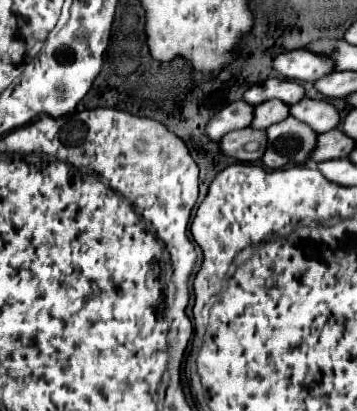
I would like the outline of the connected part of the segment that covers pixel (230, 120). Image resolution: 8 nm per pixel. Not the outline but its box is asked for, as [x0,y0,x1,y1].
[206,101,254,141]

